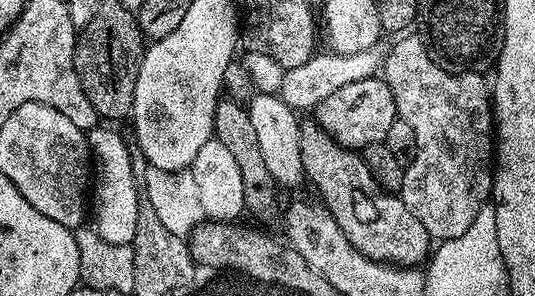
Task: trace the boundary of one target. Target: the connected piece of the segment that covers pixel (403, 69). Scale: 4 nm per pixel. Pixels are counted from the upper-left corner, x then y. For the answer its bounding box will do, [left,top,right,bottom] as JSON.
[381,33,493,241]

